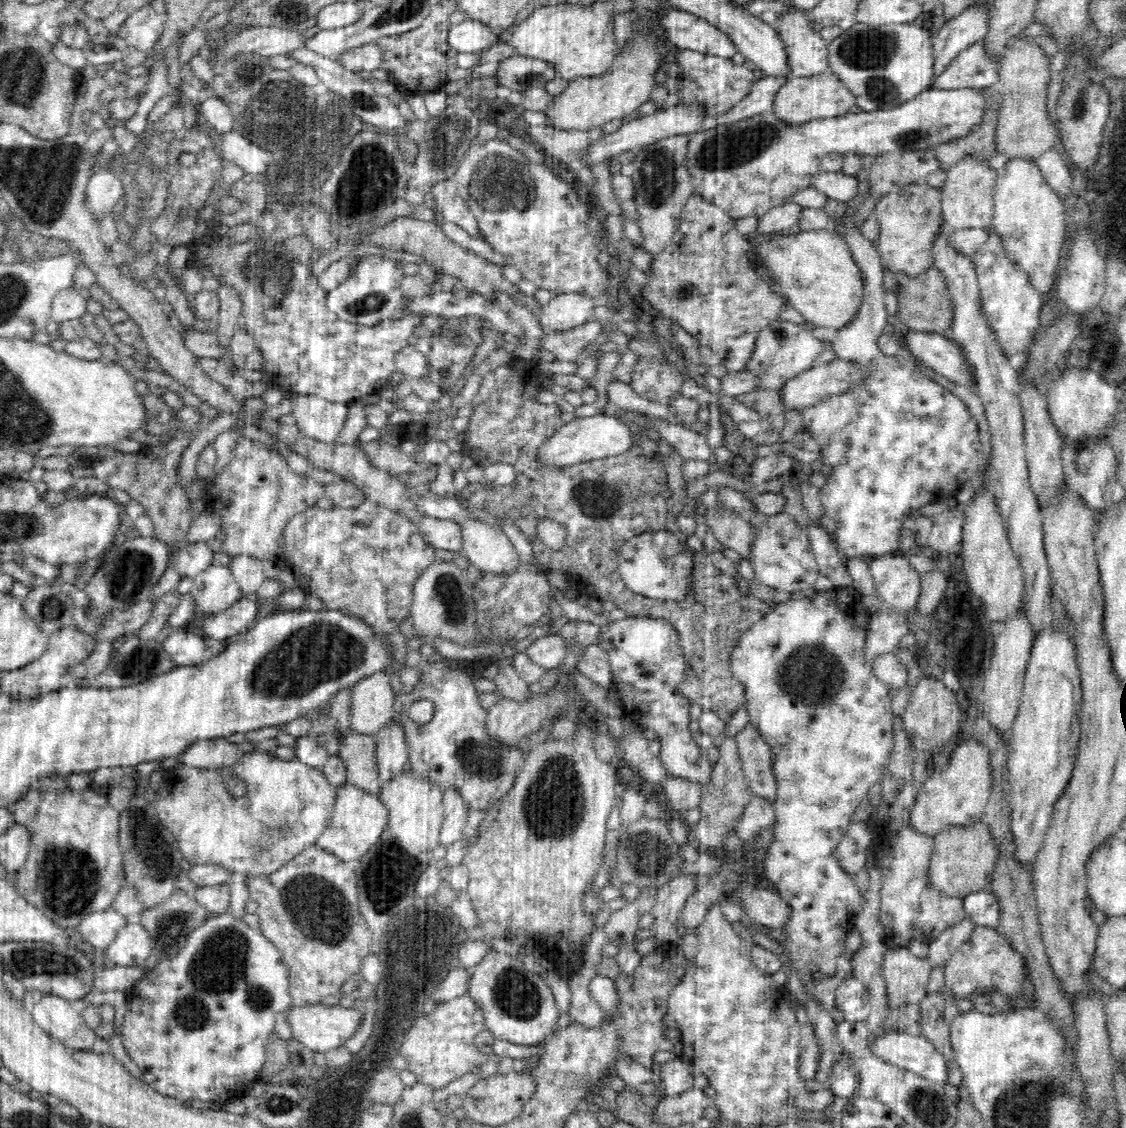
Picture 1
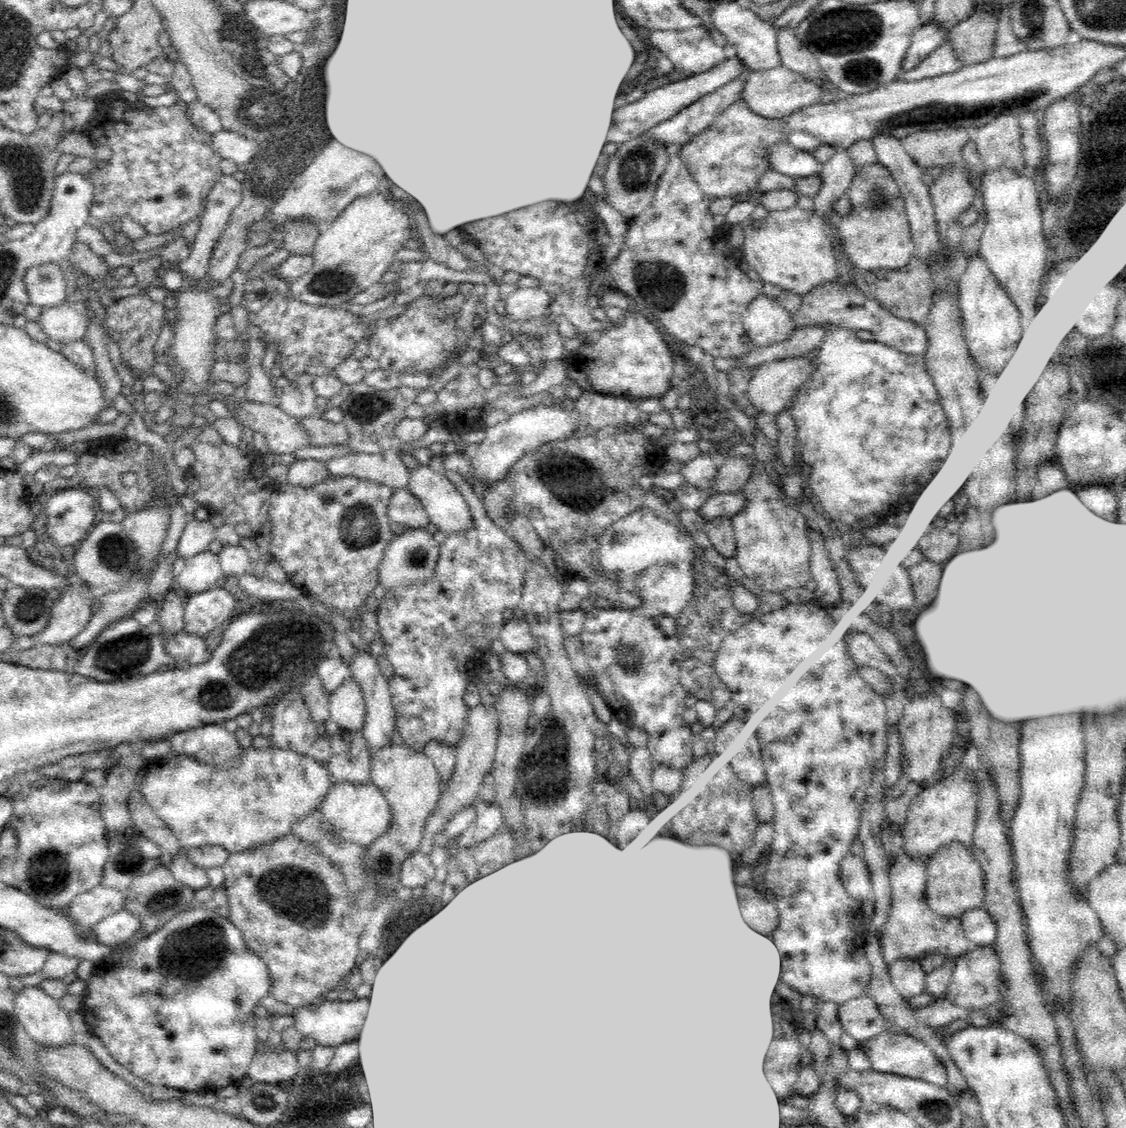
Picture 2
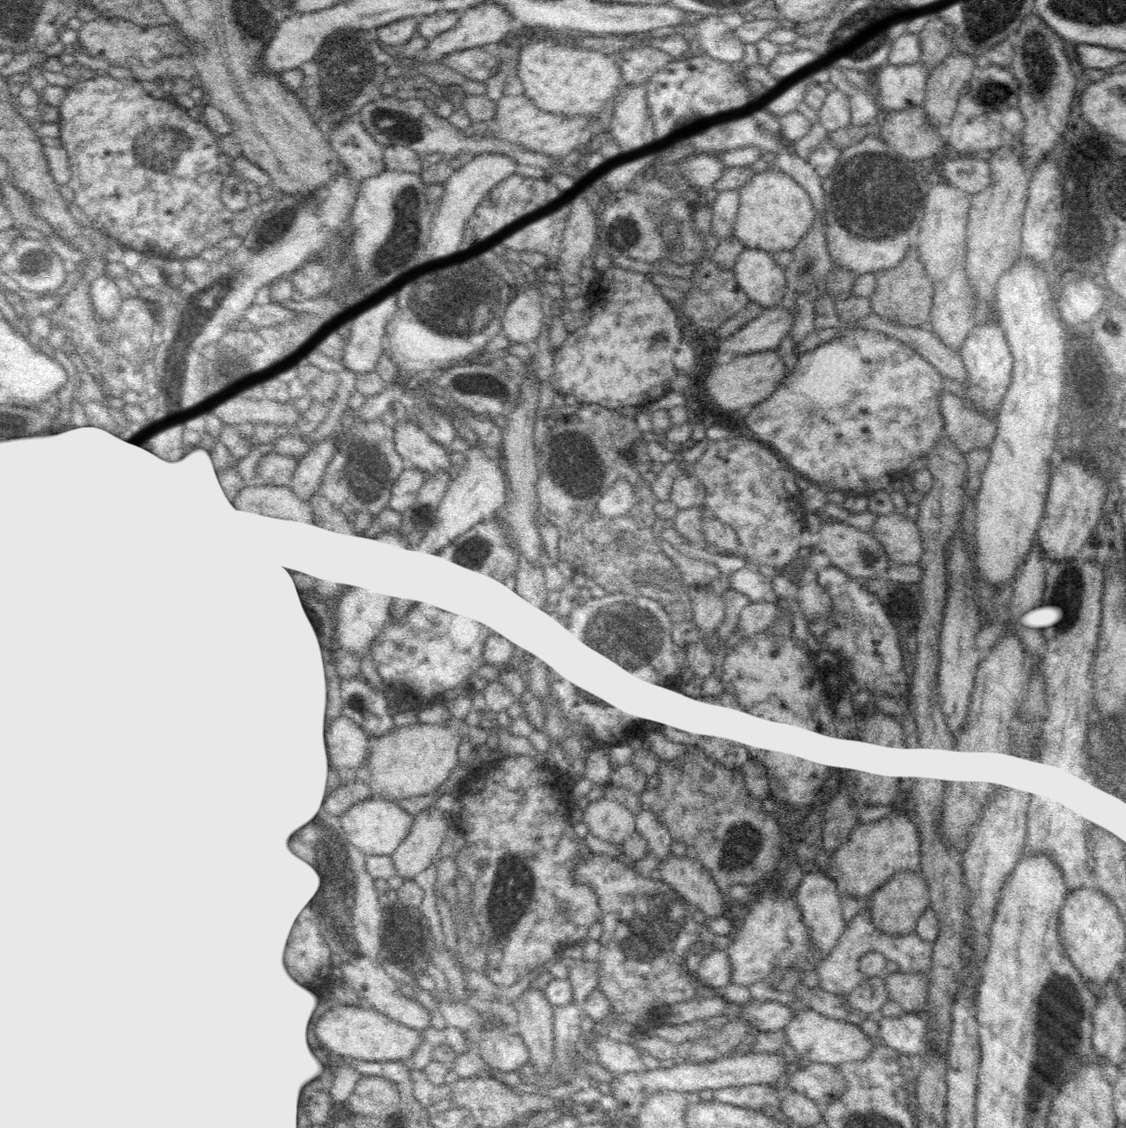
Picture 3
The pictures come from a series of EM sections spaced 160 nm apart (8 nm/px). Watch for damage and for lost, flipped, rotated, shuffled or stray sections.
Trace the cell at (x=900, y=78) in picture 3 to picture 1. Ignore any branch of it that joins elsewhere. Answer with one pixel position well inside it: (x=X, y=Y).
(x=975, y=67)

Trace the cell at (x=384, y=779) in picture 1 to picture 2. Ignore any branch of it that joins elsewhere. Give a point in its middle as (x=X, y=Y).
(x=379, y=729)

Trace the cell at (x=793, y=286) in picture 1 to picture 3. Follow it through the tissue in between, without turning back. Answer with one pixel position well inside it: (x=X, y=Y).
(x=775, y=214)

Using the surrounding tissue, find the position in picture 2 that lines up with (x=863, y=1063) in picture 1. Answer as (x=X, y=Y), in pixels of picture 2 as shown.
(x=881, y=1077)

